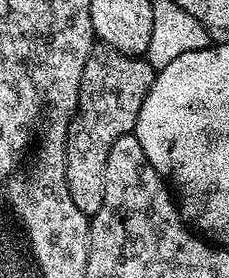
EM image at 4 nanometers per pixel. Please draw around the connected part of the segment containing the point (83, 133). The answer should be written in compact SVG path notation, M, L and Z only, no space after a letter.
M100 42L92 46L81 73L79 104L71 124L67 126L65 149L69 197L73 197L73 205L77 205L83 215L95 215L97 209L101 209L101 201L105 197L105 161L109 157L109 149L113 149L113 141L117 141L117 137L134 132L141 105L155 84L156 74L156 68L146 58L126 55Z

